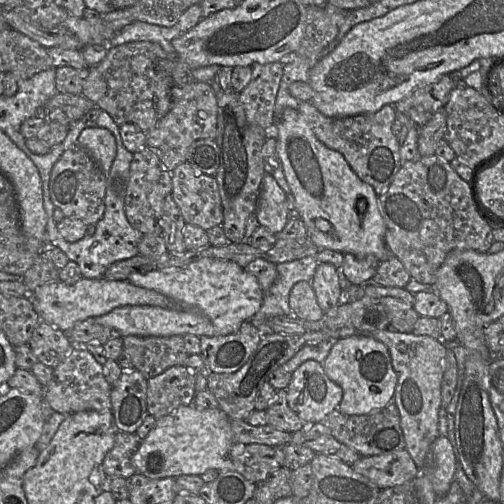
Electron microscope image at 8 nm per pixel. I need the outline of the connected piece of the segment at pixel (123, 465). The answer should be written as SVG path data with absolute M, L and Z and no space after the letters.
M116 431L114 445L103 460L105 475L110 477L129 478L136 473L132 456L141 443L136 433Z

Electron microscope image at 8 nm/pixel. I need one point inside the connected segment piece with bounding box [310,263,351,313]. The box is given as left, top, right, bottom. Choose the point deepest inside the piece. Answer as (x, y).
(327, 282)

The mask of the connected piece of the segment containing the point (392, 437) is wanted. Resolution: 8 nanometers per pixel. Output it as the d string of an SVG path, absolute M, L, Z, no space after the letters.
M393 402L364 415L346 415L333 410L321 421L342 444L357 451L361 457L393 453L405 449L399 410Z

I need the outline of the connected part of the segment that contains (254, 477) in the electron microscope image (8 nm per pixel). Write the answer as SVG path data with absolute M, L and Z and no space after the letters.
M234 443L231 448L231 458L235 471L257 484L281 467L281 447Z

